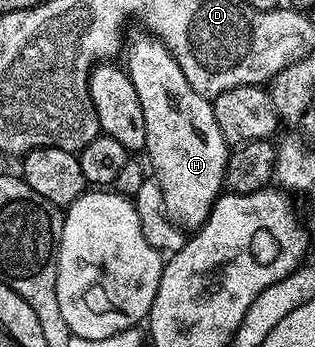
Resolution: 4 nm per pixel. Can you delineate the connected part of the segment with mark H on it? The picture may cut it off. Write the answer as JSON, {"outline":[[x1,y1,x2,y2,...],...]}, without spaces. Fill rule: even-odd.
{"outline":[[145,32,129,34,124,45,124,68,132,79,132,87,136,87,136,95,140,95,140,108,144,110,144,131,146,132,145,156,150,156,149,168,153,180,157,181,164,195,164,207,170,220,181,225,183,230,199,229,208,219,212,207,223,192,224,171,228,146,224,135,220,135,220,127,216,127,214,106,205,97,201,97,188,83,180,63,166,50,166,44,157,37]]}

